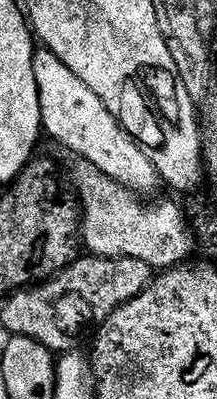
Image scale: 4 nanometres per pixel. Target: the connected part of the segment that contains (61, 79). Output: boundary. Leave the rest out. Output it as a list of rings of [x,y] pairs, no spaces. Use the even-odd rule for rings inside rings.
[[[35,48],[34,78],[38,88],[40,115],[45,136],[55,137],[64,148],[71,149],[71,154],[83,157],[89,163],[94,163],[104,175],[110,176],[117,183],[133,190],[138,195],[144,195],[149,189],[160,185],[160,178],[158,172],[154,170],[154,164],[148,159],[148,155],[144,155],[138,142],[124,132],[117,119],[108,111],[108,107],[104,107],[104,103],[96,95],[96,91],[92,91],[92,87],[80,83],[80,79],[76,79],[76,75],[72,75],[72,71],[68,71],[68,67],[64,67],[64,63],[60,63],[60,59],[56,59],[56,55],[52,55],[50,49]]]

